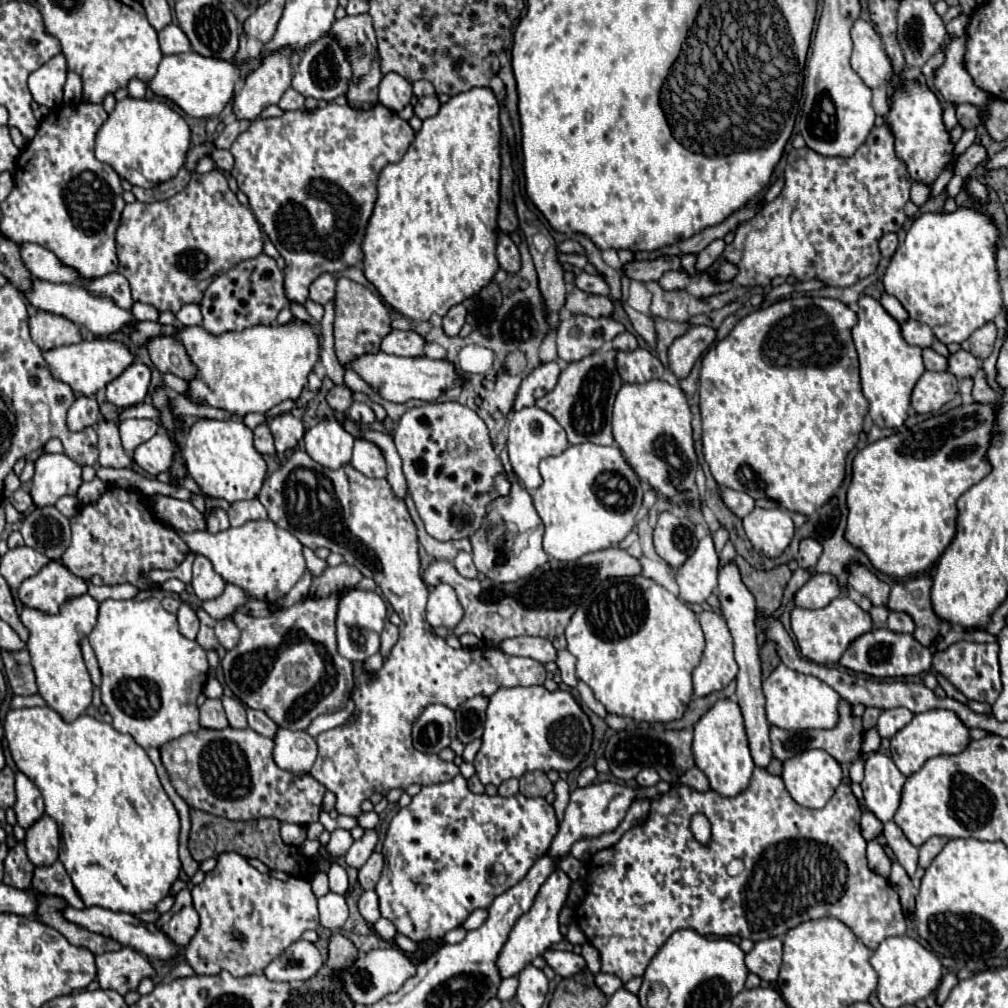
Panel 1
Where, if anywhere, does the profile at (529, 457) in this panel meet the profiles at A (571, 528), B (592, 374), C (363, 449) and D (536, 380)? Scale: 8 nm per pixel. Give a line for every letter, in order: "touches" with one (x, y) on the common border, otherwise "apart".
A: touches (542, 459)
B: touches (555, 421)
C: apart
D: touches (524, 407)

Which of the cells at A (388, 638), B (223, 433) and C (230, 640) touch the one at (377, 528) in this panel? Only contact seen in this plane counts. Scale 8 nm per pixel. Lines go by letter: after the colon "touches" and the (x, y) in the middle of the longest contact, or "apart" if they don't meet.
A: touches (395, 642)
B: touches (262, 485)
C: apart

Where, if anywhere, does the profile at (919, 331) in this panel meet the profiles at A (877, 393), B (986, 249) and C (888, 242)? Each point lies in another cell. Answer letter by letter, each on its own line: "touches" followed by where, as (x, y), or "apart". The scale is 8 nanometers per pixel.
A: touches (907, 341)
B: touches (926, 324)
C: apart

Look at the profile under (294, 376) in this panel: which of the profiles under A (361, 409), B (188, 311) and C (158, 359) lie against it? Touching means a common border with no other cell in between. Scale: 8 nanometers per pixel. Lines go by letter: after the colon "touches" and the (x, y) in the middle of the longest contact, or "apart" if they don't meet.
A: apart
B: touches (190, 325)
C: touches (188, 356)

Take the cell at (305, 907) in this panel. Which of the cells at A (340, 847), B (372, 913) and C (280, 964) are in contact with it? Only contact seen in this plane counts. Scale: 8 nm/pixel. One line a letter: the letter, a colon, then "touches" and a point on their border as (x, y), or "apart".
A: apart
B: apart
C: touches (279, 954)

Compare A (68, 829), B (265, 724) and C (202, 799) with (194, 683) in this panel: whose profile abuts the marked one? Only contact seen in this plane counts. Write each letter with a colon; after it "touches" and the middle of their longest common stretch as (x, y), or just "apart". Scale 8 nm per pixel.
A: touches (129, 735)
B: apart
C: touches (180, 737)

